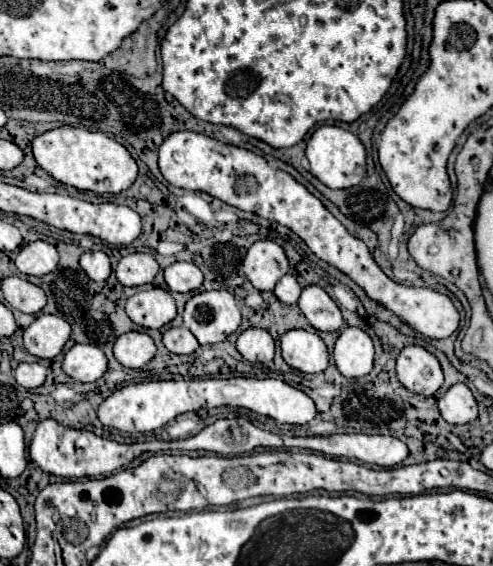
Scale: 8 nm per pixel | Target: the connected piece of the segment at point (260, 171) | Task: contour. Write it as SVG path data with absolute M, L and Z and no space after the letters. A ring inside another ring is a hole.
M175 131L159 147L159 169L163 177L175 187L205 191L225 201L227 205L233 205L241 211L251 211L293 229L319 259L343 271L359 287L363 287L373 301L391 309L425 337L445 339L457 331L461 317L453 301L445 293L427 287L405 287L391 281L375 263L367 245L361 239L353 237L343 227L343 223L327 211L321 199L309 193L307 187L297 183L287 171L273 169L263 157L255 155L253 151L221 143L203 133ZM241 175L243 183L237 181Z

